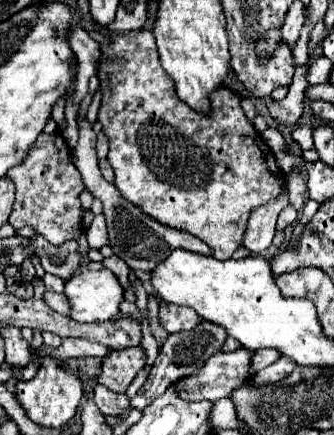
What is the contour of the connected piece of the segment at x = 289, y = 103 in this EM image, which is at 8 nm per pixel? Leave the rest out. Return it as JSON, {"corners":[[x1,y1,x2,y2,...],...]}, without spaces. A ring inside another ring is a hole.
{"corners":[[303,67,299,71,295,71,293,75,293,83,289,87,289,93,281,99,281,101,271,101,269,105,269,115,287,127,295,127,301,121,303,115,303,101,305,101,305,89,307,89,307,75,309,67]]}

